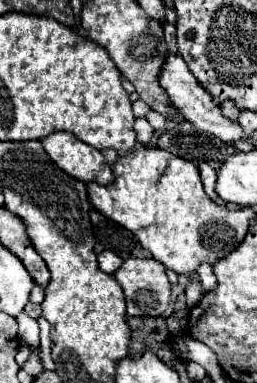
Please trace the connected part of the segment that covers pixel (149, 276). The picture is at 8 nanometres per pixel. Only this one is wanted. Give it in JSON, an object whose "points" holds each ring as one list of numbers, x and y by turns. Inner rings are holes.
{"points":[[131,257,115,271,115,279,125,291,127,315,159,317,167,309,171,283,161,261]]}

